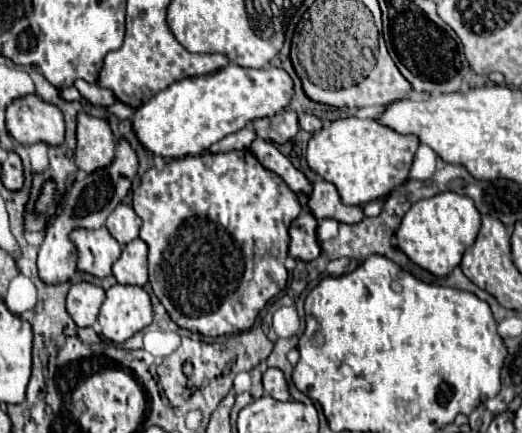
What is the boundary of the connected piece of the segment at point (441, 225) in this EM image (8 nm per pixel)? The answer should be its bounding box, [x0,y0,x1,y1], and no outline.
[397,191,481,277]

